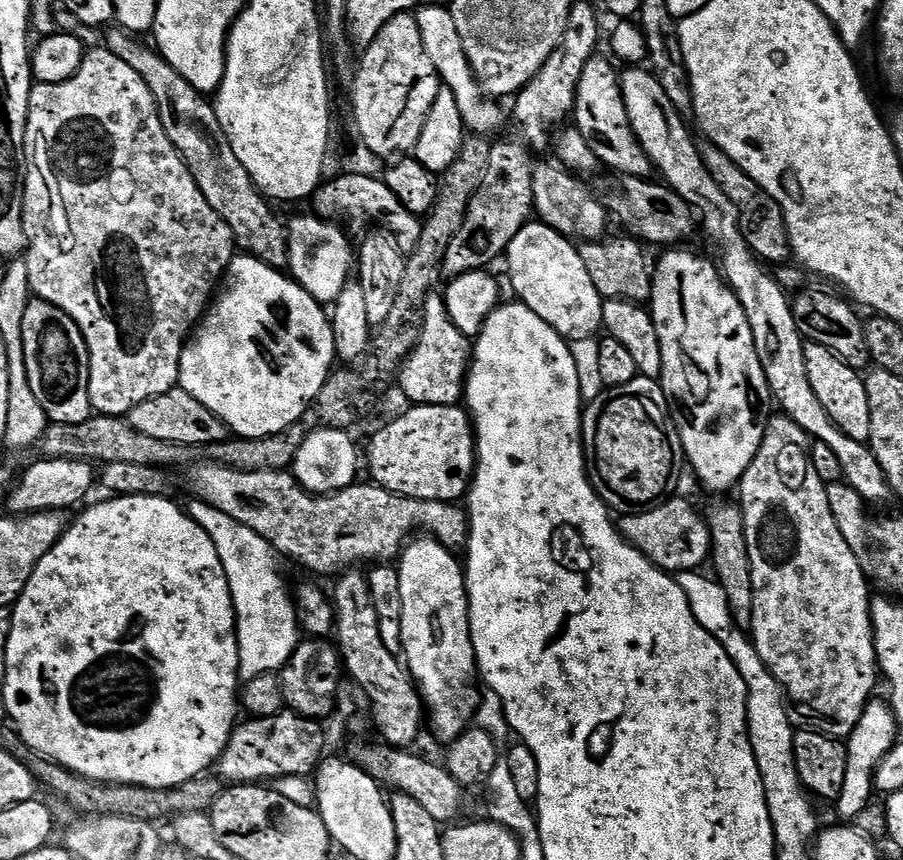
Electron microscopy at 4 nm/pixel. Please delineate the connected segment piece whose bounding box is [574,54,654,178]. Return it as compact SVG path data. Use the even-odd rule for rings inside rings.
M594 54L586 66L582 66L576 91L574 126L582 138L586 138L590 150L594 150L605 169L613 168L620 176L651 177L654 172L652 163L630 126L630 114L626 114L626 102L620 89L620 72L617 65L608 60L603 60L600 54Z

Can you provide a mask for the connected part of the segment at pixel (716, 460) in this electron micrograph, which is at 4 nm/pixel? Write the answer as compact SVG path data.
M676 246L668 252L660 261L655 261L652 273L652 299L650 301L650 311L654 318L654 326L658 330L658 342L662 342L662 374L660 375L660 387L664 389L668 399L668 409L672 412L672 420L676 424L676 429L680 435L680 441L684 447L684 459L696 471L696 476L712 492L724 492L727 488L735 489L741 478L746 474L750 462L760 449L760 443L764 437L764 430L768 426L770 411L768 404L773 403L772 391L768 385L766 374L762 370L762 362L758 362L758 350L754 350L754 334L750 330L750 322L746 322L746 310L742 310L742 302L733 294L728 283L724 281L723 275L715 263L712 264L704 256L699 256L696 252L687 252L687 247Z

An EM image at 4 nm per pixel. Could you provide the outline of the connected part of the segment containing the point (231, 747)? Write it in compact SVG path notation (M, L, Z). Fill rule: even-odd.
M285 710L273 716L258 716L237 723L214 765L221 781L233 785L245 782L276 782L283 776L308 776L316 772L326 756L321 721Z

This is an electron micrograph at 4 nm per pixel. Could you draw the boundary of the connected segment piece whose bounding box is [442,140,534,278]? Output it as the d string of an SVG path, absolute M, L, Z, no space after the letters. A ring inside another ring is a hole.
M516 140L493 143L490 150L490 166L482 178L482 186L474 194L466 210L466 218L445 247L442 272L445 277L461 276L489 267L491 260L498 261L505 255L510 242L534 216L534 159Z

